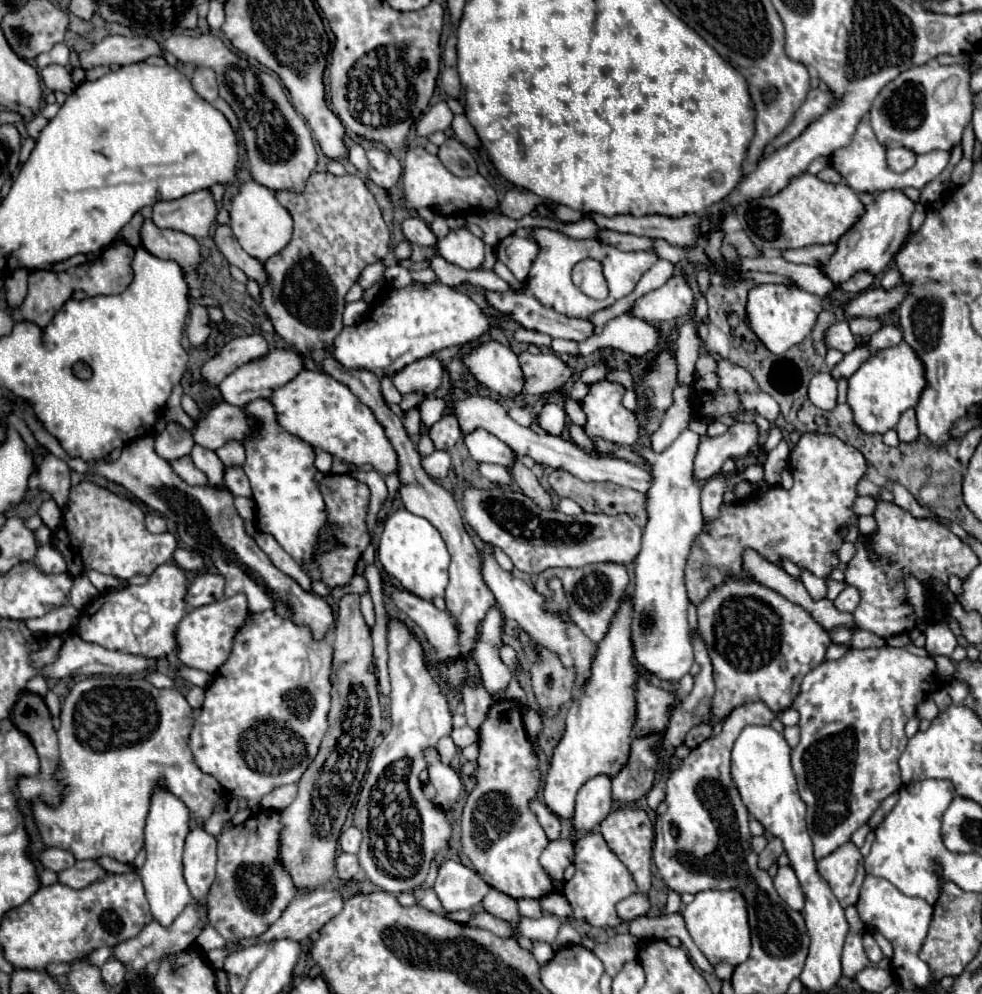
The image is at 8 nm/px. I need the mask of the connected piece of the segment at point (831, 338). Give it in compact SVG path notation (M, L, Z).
M839 321L827 331L827 347L839 349L843 353L849 353L857 347L857 337L851 333L847 321Z

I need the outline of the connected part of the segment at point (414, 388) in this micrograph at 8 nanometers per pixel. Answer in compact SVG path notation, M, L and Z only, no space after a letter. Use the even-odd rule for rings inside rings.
M425 357L399 371L393 377L393 385L401 395L407 393L429 395L441 385L441 377L443 377L443 365L435 357Z

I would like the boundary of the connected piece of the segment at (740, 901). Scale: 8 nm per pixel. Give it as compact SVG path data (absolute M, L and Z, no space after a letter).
M701 891L683 911L687 931L711 965L727 963L737 967L749 957L751 939L745 899L737 891Z

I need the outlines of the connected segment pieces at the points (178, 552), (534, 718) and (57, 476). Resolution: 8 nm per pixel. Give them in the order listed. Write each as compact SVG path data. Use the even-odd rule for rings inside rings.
M177 547L173 553L173 561L183 569L183 571L199 571L203 567L203 557L195 551L187 551Z
M529 709L529 713L527 713L524 719L524 724L528 733L539 733L539 725L541 725L539 713L533 711L533 709Z
M47 453L39 471L31 475L29 487L49 491L51 497L57 501L57 505L63 509L67 503L67 497L69 497L69 487L71 487L69 471L71 469L65 461L61 461L53 453Z

